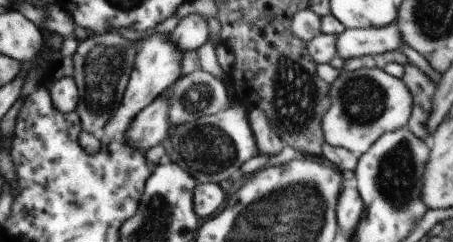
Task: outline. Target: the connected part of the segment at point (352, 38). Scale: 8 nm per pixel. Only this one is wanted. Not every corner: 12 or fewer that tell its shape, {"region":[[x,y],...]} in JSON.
{"region":[[396,22],[381,28],[346,29],[337,56],[381,56],[400,50]]}

